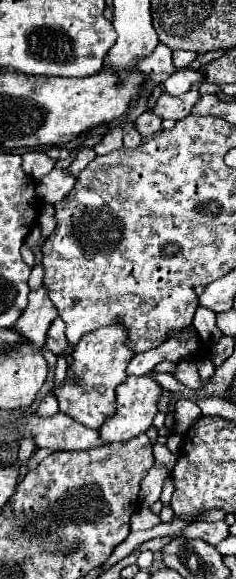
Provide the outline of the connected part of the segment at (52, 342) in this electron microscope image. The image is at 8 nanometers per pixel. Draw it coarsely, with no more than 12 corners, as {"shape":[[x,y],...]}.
{"shape":[[56,316],[46,336],[46,348],[60,354],[68,346],[66,324]]}

